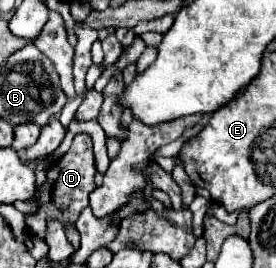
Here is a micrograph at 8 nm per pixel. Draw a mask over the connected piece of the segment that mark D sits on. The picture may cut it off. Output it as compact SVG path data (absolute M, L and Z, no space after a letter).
M79 133L73 137L71 149L59 159L55 161L49 171L47 171L47 183L39 189L39 211L35 215L27 215L25 223L29 227L31 233L35 233L37 237L45 237L45 221L49 217L57 217L61 223L75 223L75 219L79 217L79 211L83 211L83 207L87 207L87 199L91 189L95 189L93 183L95 177L95 159L93 159L93 143L91 137L87 133Z

